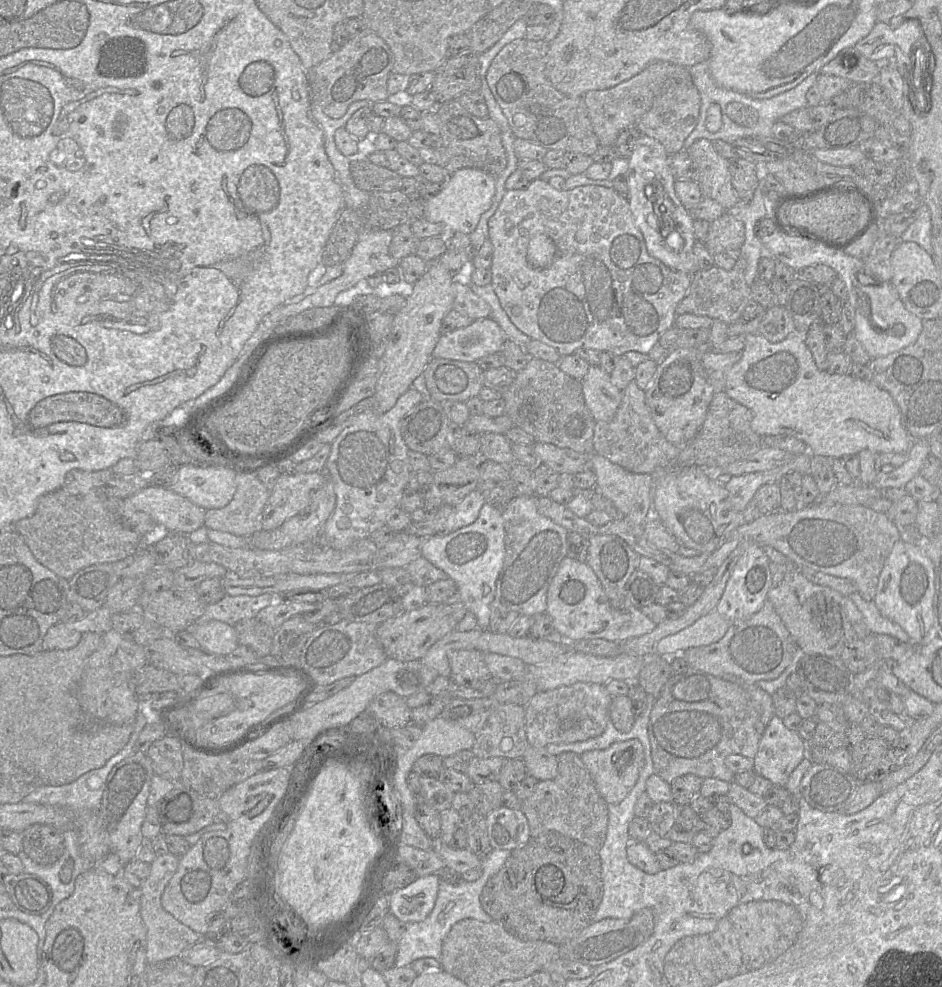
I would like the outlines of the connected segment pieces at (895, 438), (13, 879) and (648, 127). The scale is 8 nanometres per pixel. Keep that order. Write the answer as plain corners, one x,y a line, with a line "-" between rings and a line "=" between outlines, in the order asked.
794,332
778,343
769,342
759,333
747,334
740,360
726,374
724,391
751,410
751,428
756,434
795,437
806,444
811,455
842,459
847,455
858,455
865,449
877,453
908,453
914,443
902,424
898,405
887,391
850,374
819,370
802,333
=
9,874
2,881
14,906
22,912
41,915
52,902
49,885
33,874
=
678,82
670,85
654,100
651,108
636,122
635,127
642,135
654,138
662,144
669,155
683,150
684,142
698,123
701,98
693,82

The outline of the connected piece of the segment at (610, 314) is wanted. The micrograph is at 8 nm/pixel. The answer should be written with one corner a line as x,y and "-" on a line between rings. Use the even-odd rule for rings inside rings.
536,179
525,188
507,191
495,214
490,218
488,226
489,240
493,244
493,261
490,268
492,272
491,284
502,308
520,331
532,340
543,342
555,348
561,356
575,354
577,350
582,348
595,349
600,352
606,351
617,357
630,351
648,355
653,346
658,343
660,336
674,326
677,316
676,308
690,288
693,274
673,270
648,253
643,235
634,222
628,200
620,196
614,188
587,185
572,190
558,191
548,182
-
538,234
550,237
556,246
553,262
546,268
534,268
527,261
529,242
532,237

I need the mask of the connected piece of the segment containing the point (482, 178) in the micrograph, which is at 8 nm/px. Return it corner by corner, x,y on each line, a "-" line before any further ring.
463,168
449,175
442,189
427,199
424,218
429,222
441,223
448,231
470,235
475,231
480,217
492,204
496,191
496,178
479,169

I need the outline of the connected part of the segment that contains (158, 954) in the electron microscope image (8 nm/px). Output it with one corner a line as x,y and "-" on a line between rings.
173,854
158,855
150,864
150,874
140,887
140,914
147,929
147,963
155,964
173,957
179,957
188,947
197,943
202,936
182,924
168,913
161,904
162,894
179,864
179,857

